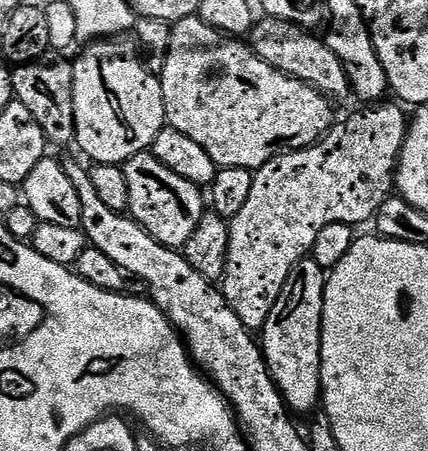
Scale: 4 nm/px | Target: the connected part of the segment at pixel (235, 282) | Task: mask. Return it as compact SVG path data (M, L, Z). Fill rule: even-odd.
M376 103L371 107L365 108L368 109L365 113L352 113L345 121L337 120L332 128L310 147L299 149L293 153L284 153L280 157L270 159L263 167L255 170L254 187L250 187L250 199L246 199L242 211L238 211L238 215L231 218L230 221L230 247L228 248L226 271L222 282L224 298L228 300L228 305L234 311L234 315L238 315L238 319L242 319L242 323L249 331L263 330L266 319L270 319L270 311L274 311L274 303L278 303L278 295L282 295L282 287L286 283L290 271L298 262L305 260L311 254L314 247L314 239L318 239L318 231L322 231L322 227L326 227L330 223L346 223L353 227L359 227L363 221L371 222L376 216L378 207L393 192L396 180L396 164L400 161L400 152L408 134L410 117L407 112L403 113L405 110L399 104L388 104Z

